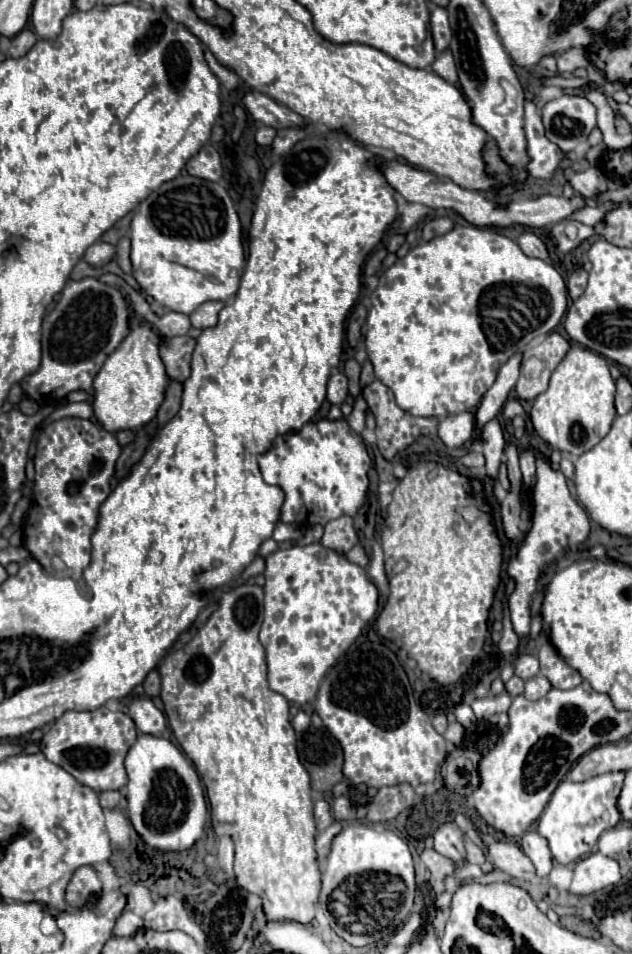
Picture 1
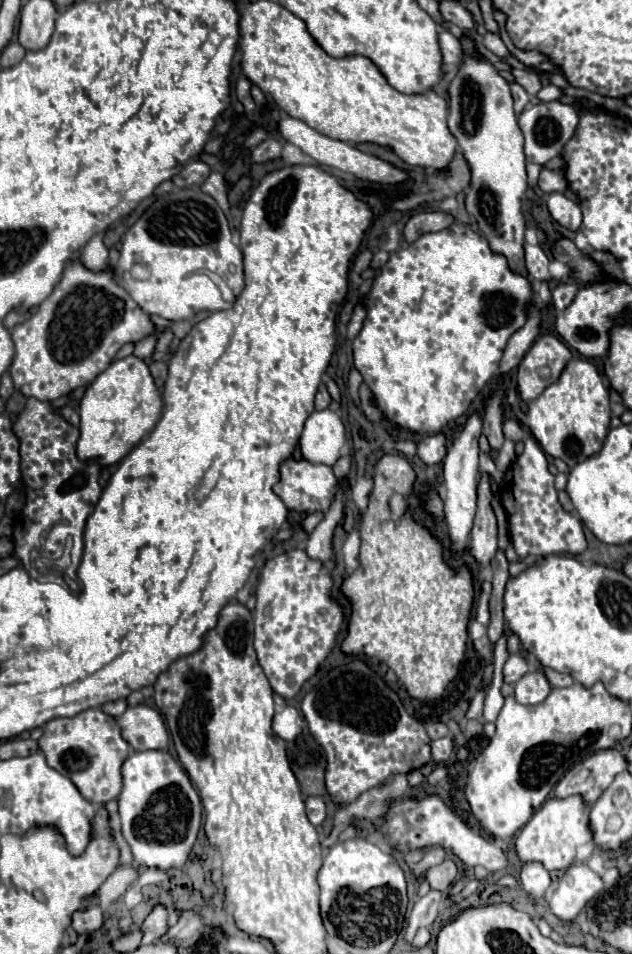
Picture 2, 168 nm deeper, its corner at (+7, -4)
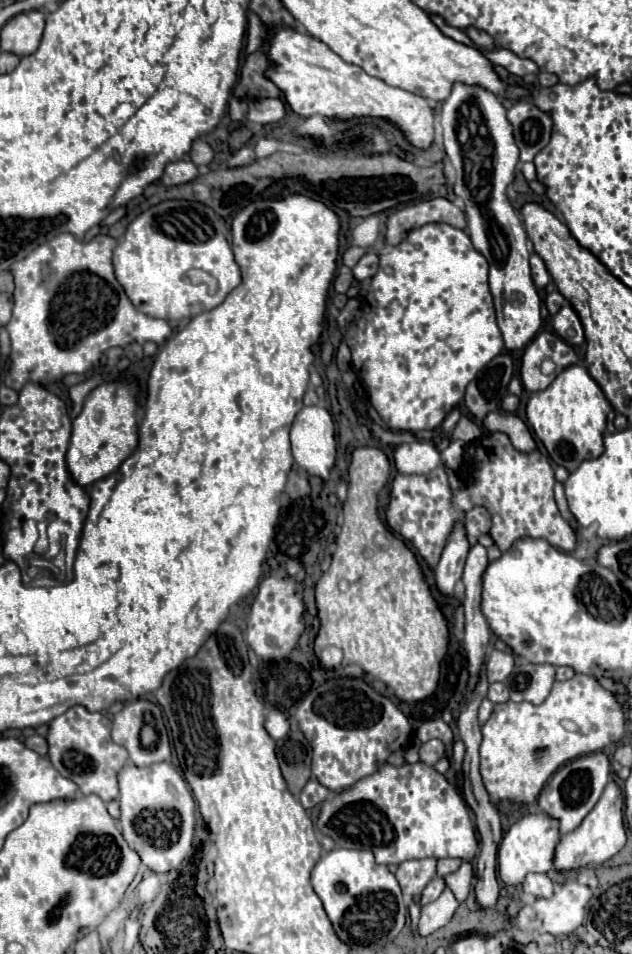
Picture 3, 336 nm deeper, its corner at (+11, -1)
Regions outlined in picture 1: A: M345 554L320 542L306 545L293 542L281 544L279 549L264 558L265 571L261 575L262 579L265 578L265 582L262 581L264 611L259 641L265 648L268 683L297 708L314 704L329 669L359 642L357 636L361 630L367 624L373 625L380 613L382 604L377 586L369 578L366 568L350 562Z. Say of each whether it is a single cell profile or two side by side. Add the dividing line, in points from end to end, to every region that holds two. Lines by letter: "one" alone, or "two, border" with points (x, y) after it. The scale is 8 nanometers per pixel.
A: one

